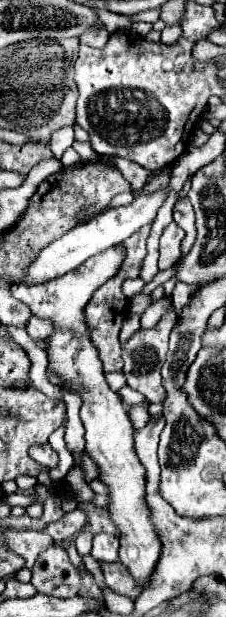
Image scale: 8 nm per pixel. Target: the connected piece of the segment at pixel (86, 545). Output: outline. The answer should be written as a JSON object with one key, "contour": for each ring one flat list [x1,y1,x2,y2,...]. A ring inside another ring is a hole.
{"contour":[[80,532,78,534,78,538,76,538,76,550,78,550,78,554,84,558,84,556,90,556,90,544,92,544,92,536,90,536,90,532]]}

